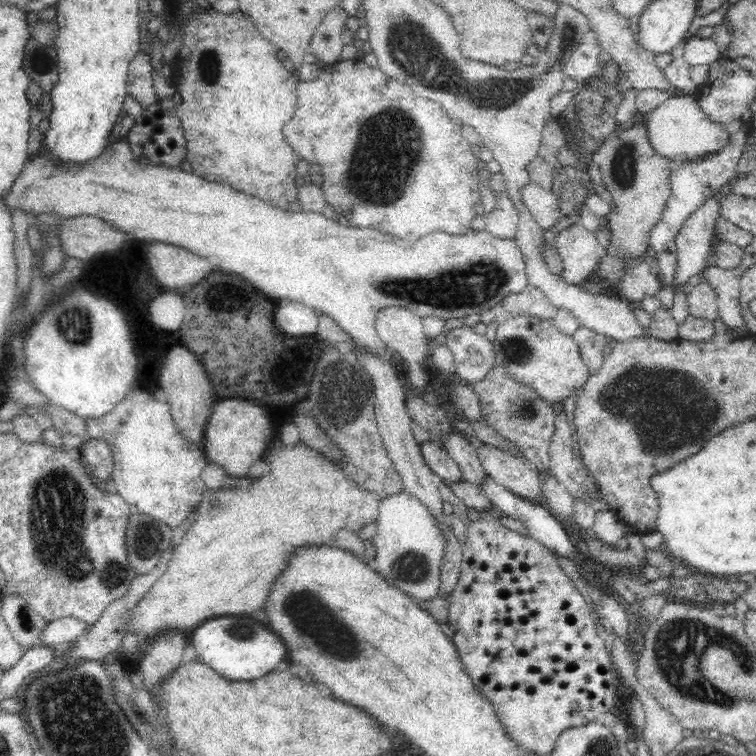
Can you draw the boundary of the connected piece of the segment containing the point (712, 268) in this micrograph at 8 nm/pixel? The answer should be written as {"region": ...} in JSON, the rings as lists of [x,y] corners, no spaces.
{"region":[[[709,260],[704,265],[701,276],[716,293],[719,316],[726,327],[732,328],[734,332],[744,331],[746,333],[744,337],[750,336],[740,307],[742,270],[740,268],[723,270]]]}

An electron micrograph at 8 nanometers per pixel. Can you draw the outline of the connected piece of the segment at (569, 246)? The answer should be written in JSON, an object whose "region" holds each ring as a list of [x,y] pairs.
{"region":[[[580,222],[560,231],[555,238],[555,247],[564,264],[564,272],[559,278],[570,286],[582,285],[607,252],[594,233]]]}

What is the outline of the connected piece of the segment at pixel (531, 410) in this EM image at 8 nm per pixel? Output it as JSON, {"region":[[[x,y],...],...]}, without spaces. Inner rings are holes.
{"region":[[[494,366],[483,379],[470,386],[479,396],[481,418],[506,440],[510,440],[540,474],[547,474],[550,466],[548,449],[555,431],[556,413],[553,406],[538,398],[532,389],[512,379],[506,368],[500,366]]]}

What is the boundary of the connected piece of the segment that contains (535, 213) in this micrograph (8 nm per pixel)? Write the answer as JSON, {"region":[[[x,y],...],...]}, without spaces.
{"region":[[[530,182],[521,188],[521,201],[544,232],[558,222],[560,203],[551,190]]]}

